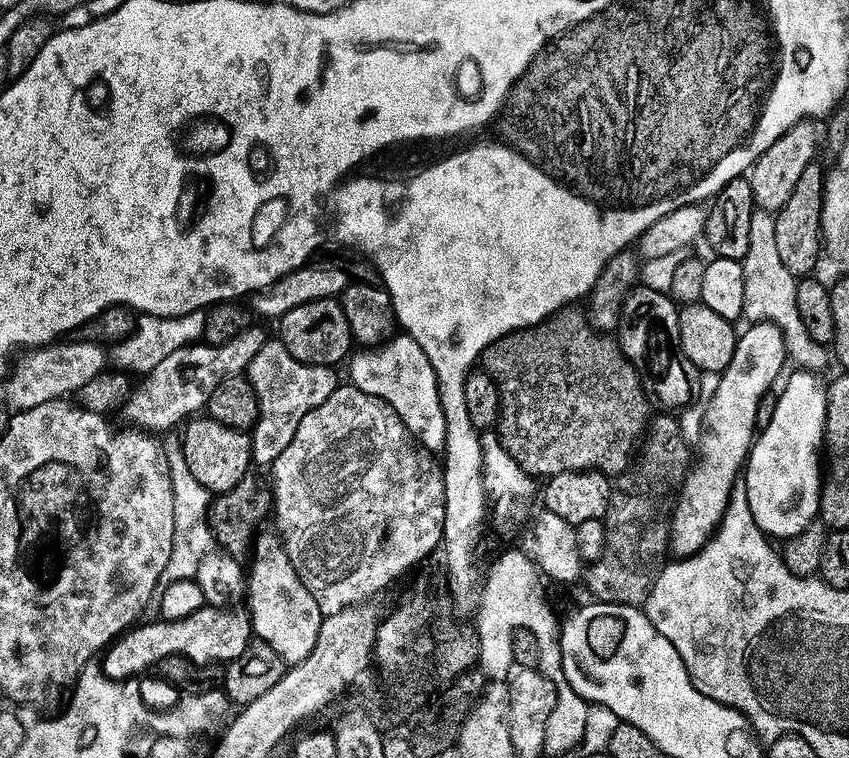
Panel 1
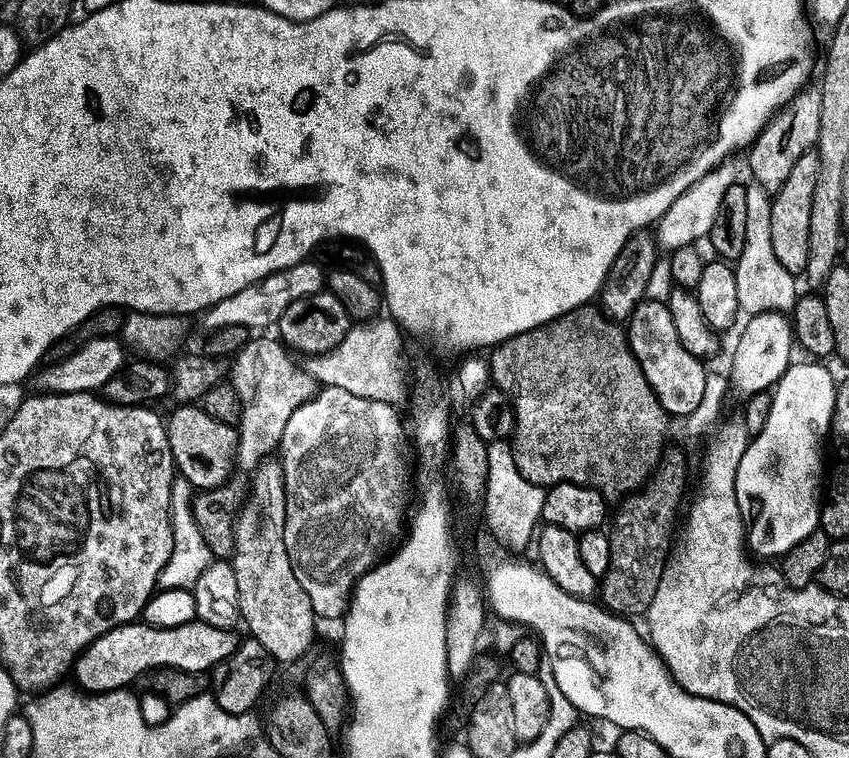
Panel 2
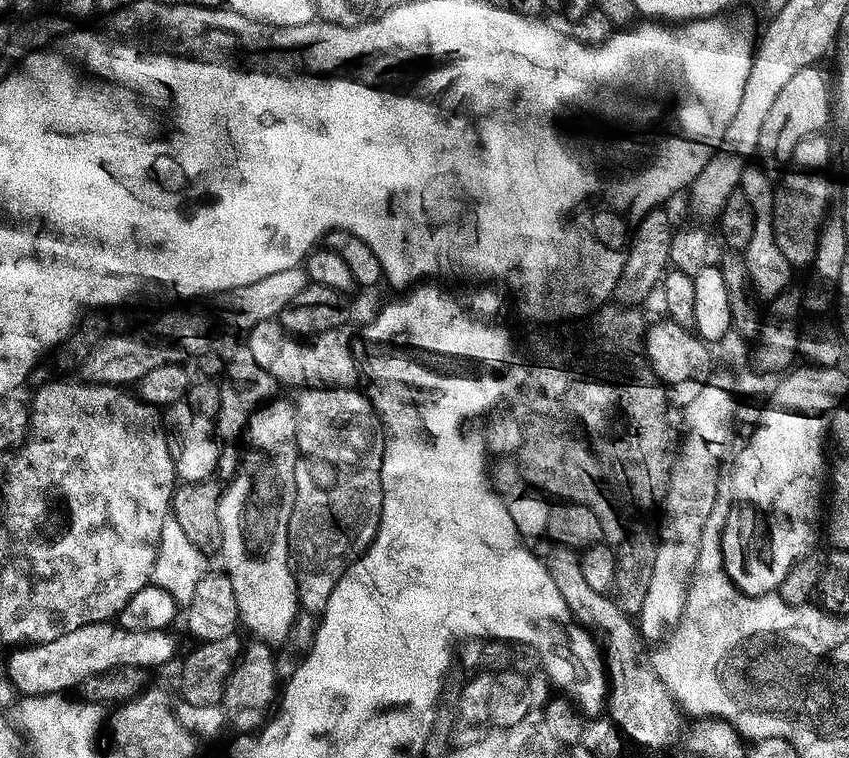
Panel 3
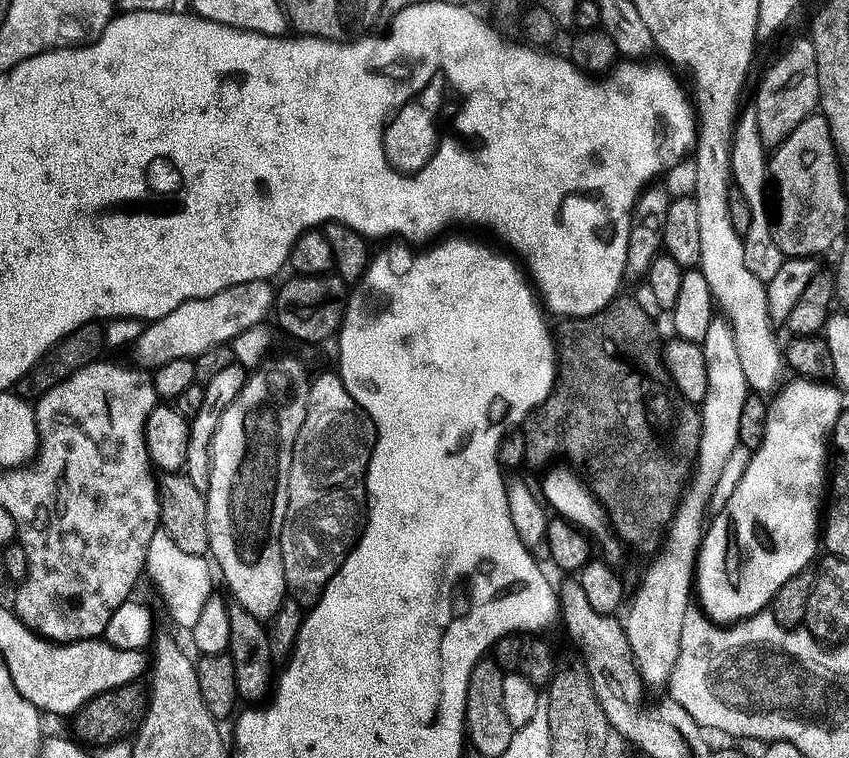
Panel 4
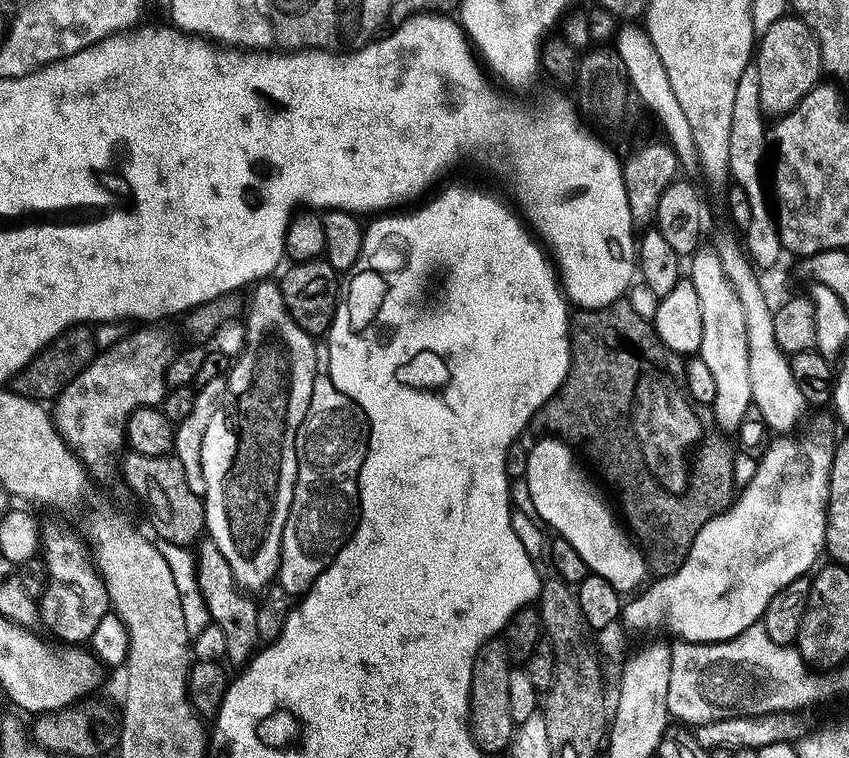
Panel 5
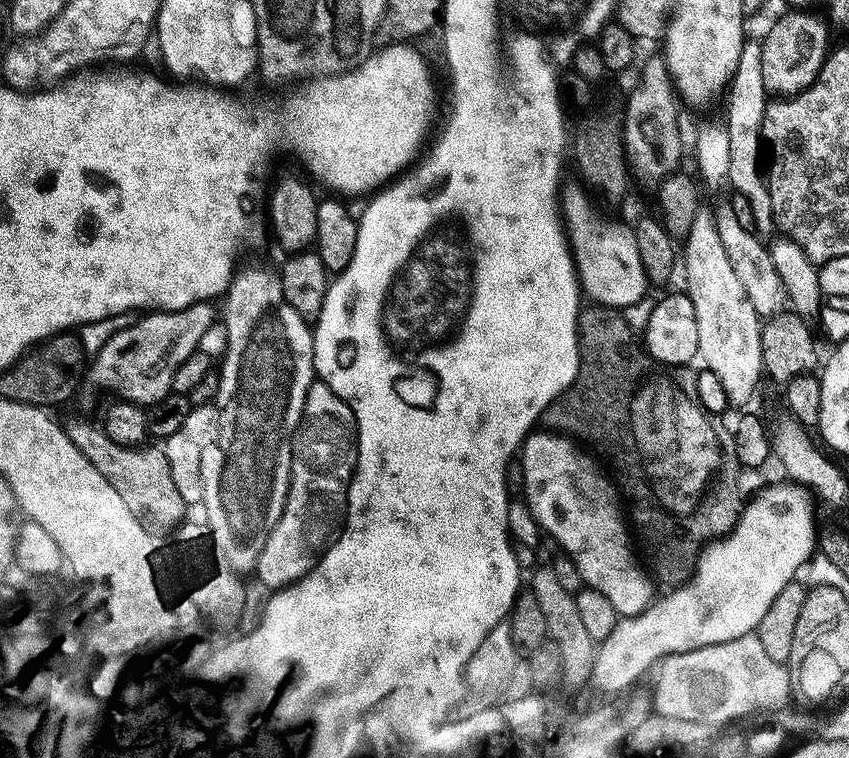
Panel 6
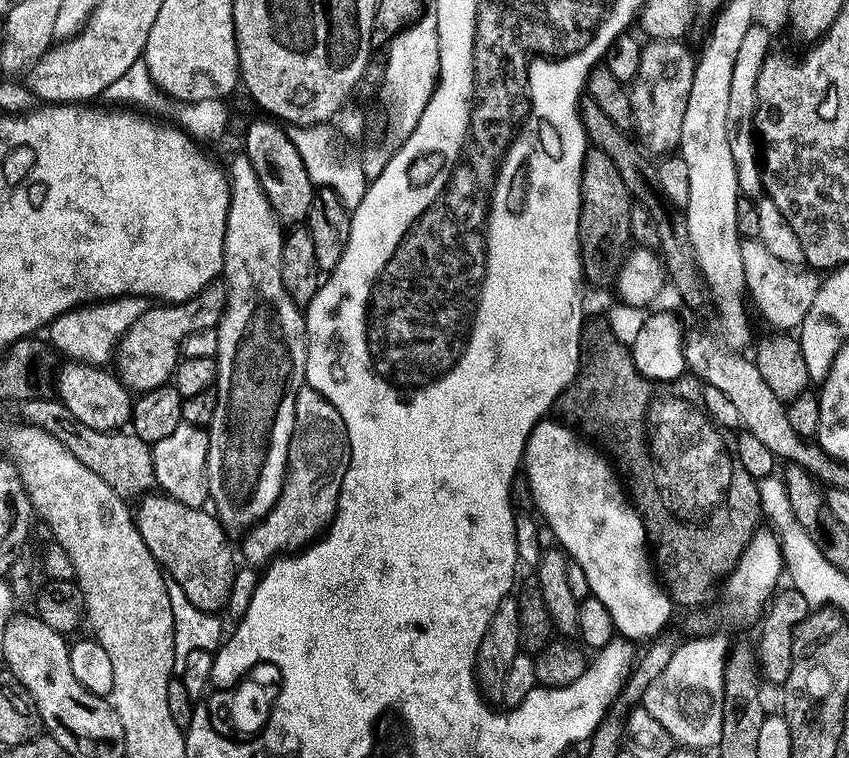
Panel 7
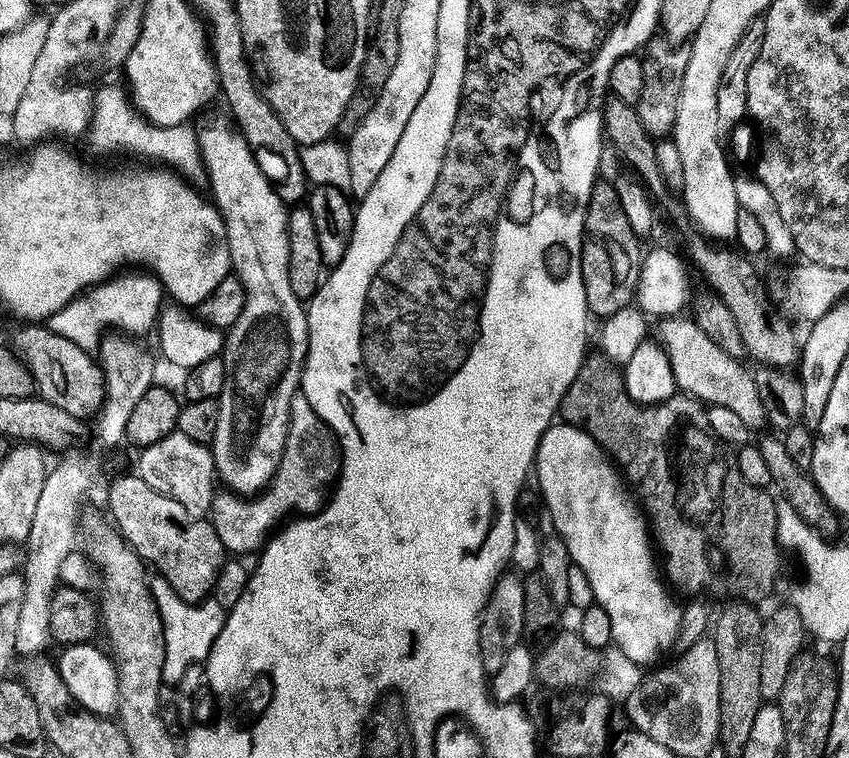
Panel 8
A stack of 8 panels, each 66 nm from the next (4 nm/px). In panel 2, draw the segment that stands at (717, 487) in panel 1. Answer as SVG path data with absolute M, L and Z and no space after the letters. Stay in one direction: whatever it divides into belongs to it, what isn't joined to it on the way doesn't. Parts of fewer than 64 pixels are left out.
M767 312L751 317L746 323L734 350L728 376L731 387L747 398L771 391L779 384L794 362L792 354L796 351L796 339L793 321L785 313Z

